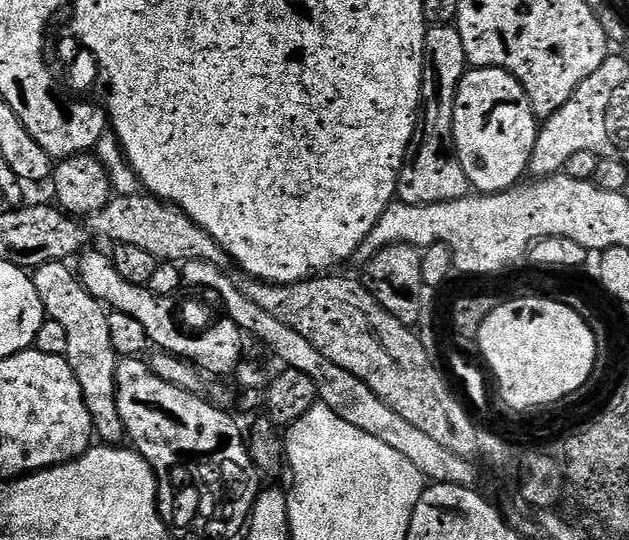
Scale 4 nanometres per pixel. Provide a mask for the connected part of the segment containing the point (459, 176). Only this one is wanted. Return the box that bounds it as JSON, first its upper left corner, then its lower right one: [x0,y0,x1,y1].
[397,24,471,204]

